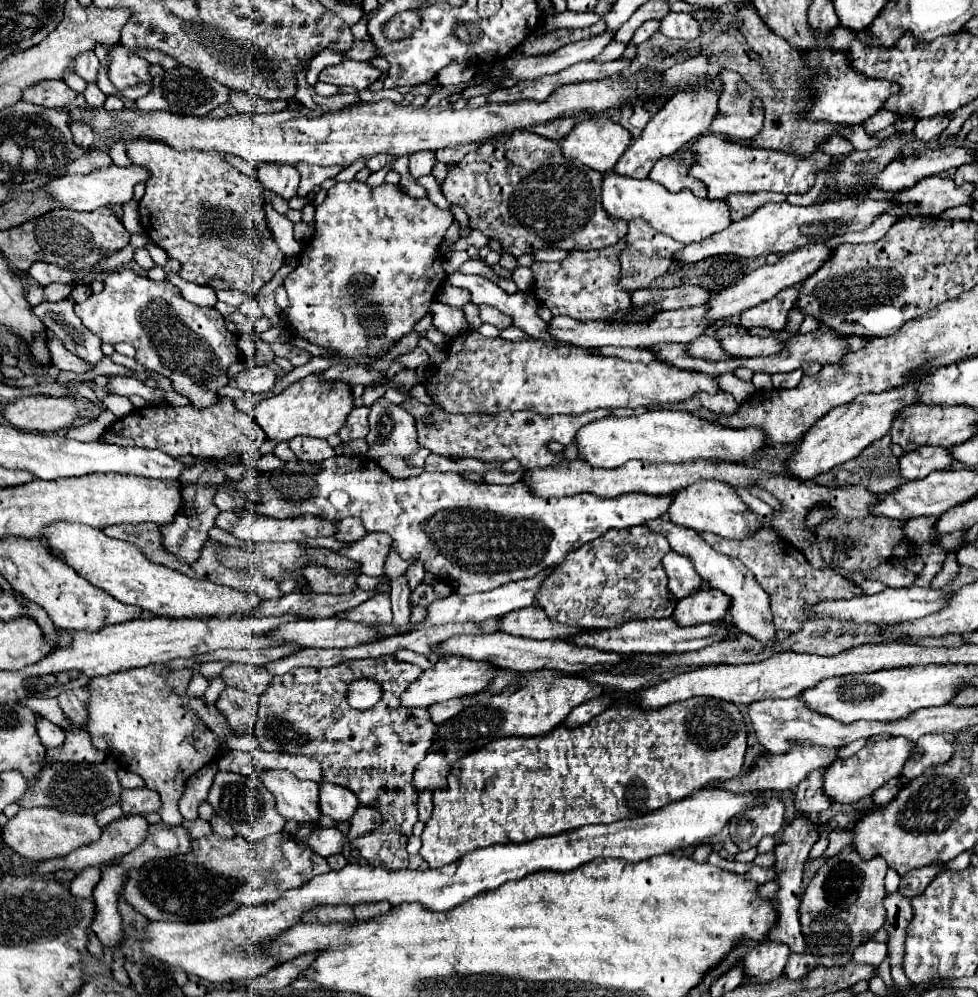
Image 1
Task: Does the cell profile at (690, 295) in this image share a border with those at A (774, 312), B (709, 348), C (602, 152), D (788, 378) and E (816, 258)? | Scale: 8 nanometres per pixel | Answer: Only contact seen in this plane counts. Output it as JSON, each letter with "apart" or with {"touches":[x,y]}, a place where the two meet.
{"A":"apart","B":"apart","C":"apart","D":"apart","E":{"touches":[710,297]}}

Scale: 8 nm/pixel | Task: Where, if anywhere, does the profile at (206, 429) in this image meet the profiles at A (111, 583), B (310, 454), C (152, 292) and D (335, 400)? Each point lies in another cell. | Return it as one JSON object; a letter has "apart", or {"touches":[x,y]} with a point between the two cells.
{"A":"apart","B":"apart","C":{"touches":[204,407]},"D":{"touches":[259,425]}}

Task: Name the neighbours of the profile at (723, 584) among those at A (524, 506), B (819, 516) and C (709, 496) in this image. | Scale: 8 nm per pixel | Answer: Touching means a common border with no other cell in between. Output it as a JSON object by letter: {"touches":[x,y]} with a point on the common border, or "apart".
{"A":{"touches":[651,520]},"B":"apart","C":{"touches":[685,527]}}

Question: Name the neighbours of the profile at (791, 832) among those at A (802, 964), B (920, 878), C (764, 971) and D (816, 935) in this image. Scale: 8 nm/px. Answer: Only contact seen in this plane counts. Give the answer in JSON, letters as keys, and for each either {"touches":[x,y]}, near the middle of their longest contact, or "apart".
{"A":{"touches":[799,952]},"B":"apart","C":{"touches":[780,943]},"D":{"touches":[800,924]}}

